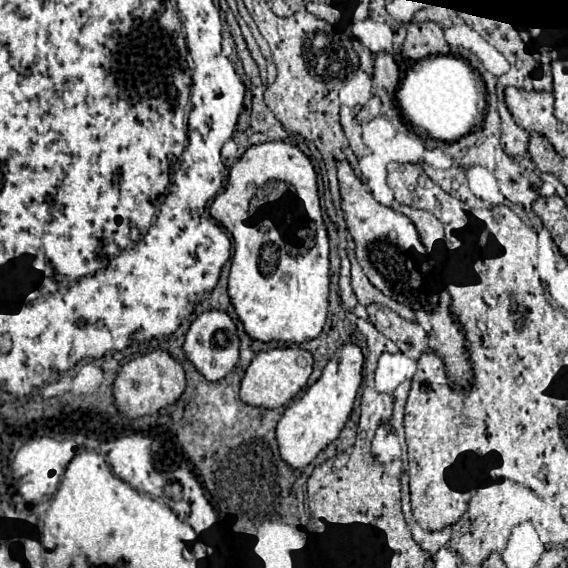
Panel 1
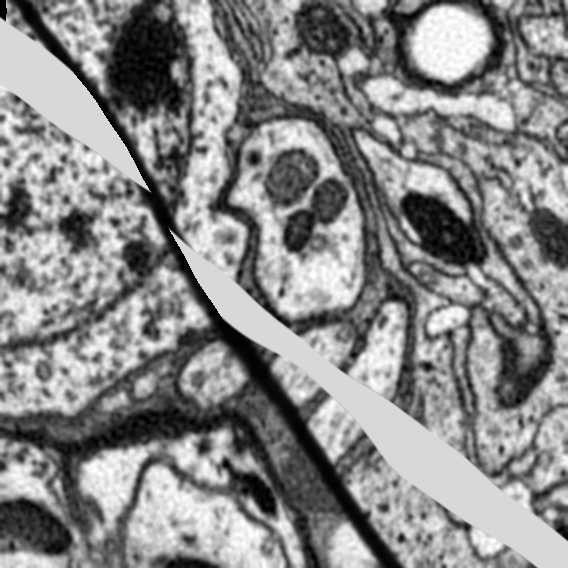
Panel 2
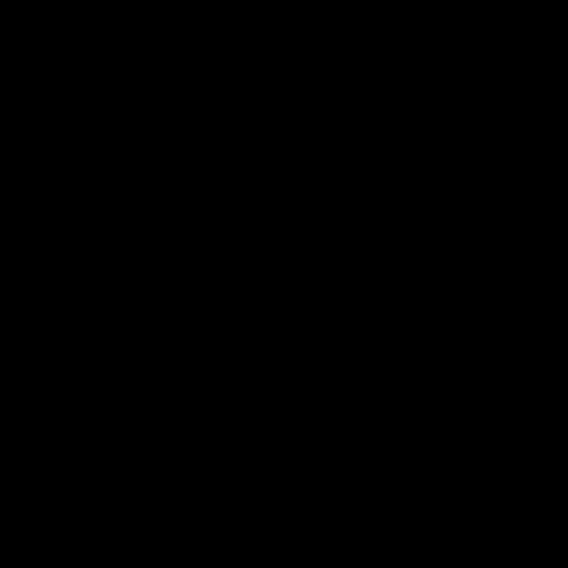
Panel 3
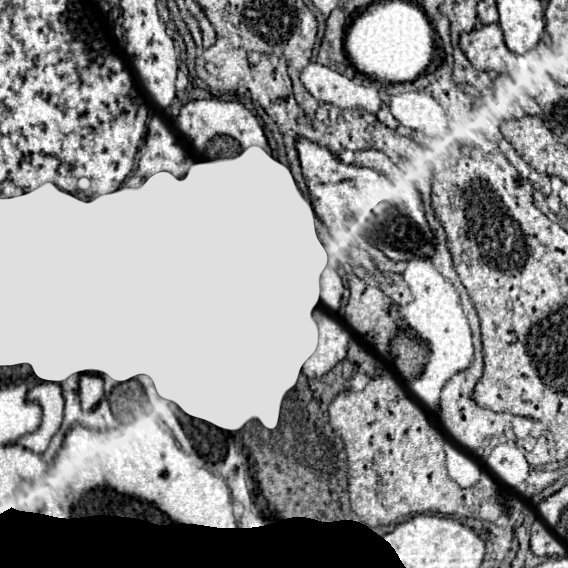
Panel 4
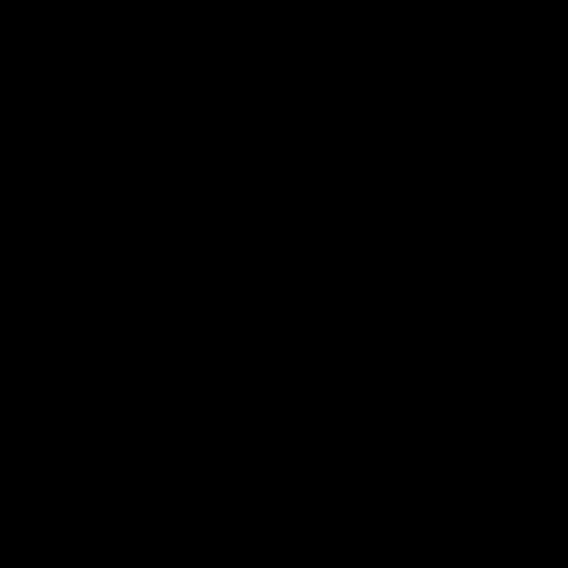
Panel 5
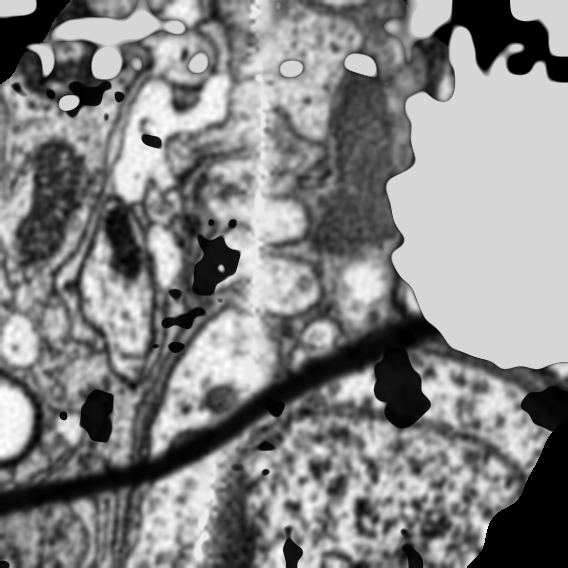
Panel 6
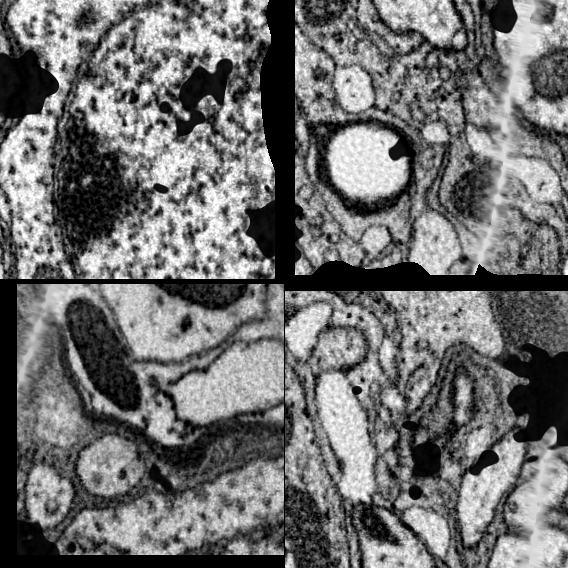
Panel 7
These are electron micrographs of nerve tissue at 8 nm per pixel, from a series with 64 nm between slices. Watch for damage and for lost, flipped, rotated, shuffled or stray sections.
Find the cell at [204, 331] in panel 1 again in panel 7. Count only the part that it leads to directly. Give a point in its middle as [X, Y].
[48, 498]

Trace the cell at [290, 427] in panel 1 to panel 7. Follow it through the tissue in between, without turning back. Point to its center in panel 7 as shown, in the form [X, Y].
[481, 489]

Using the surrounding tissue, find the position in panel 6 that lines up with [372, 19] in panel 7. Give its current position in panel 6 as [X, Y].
[66, 284]

